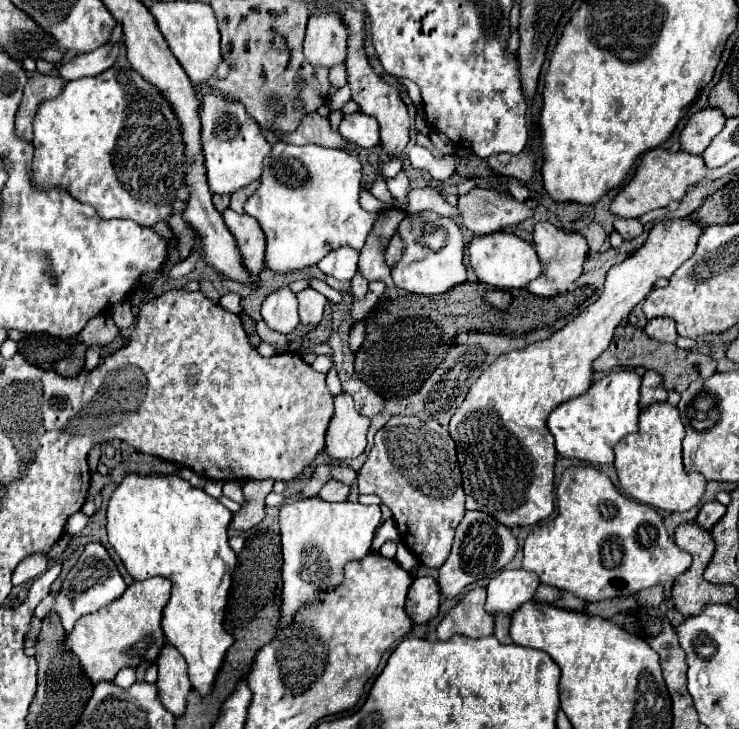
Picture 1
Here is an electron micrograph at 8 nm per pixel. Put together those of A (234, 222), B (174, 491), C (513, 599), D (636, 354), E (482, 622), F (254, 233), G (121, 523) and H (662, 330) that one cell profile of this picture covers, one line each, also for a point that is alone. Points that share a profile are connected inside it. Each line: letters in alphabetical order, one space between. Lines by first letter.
A F
B G
C
D
E
H

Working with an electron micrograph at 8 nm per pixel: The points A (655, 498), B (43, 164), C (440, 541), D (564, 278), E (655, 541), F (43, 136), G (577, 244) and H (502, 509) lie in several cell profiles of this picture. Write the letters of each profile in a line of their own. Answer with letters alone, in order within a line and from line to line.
A
B F
C
D G
E
H

